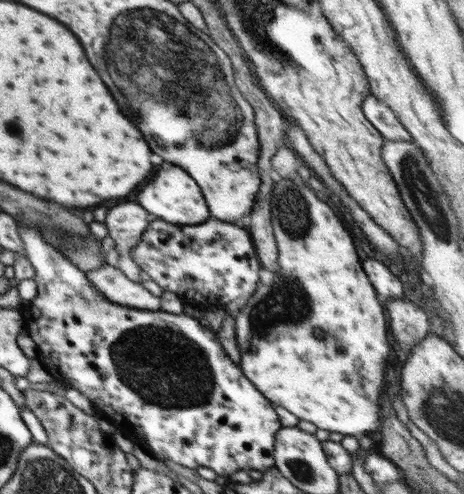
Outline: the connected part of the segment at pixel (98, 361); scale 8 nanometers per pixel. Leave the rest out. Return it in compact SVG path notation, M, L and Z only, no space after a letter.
M18 225L18 228L20 239L22 239L22 243L24 243L24 254L28 260L30 260L32 268L34 268L35 274L33 279L37 284L37 296L28 303L34 320L27 327L29 328L31 337L37 344L38 353L36 358L41 362L42 366L46 368L46 372L50 372L54 378L62 380L68 387L79 390L88 400L91 400L94 407L98 406L98 410L108 412L110 418L122 416L122 426L132 426L132 430L134 430L134 436L132 437L132 434L130 434L130 440L149 451L149 453L157 459L162 460L166 458L166 460L172 460L172 462L176 462L176 464L181 464L193 470L196 470L198 467L210 468L210 470L214 470L214 472L217 472L220 476L228 478L230 478L234 472L238 472L238 470L259 470L263 473L275 466L273 455L275 436L282 427L279 416L276 414L275 406L272 406L272 404L260 394L260 391L252 385L252 382L244 377L240 368L225 353L214 331L200 325L198 319L194 319L184 313L170 314L170 312L164 312L162 310L138 310L108 301L108 299L104 297L104 294L98 292L95 286L92 286L92 283L86 279L86 274L74 266L62 252L56 250L52 244L48 244L48 242L42 238L38 227L34 225L31 227Z

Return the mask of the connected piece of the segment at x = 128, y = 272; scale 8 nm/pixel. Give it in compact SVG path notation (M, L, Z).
M134 202L114 206L104 220L108 237L114 240L118 250L118 269L126 278L136 283L140 283L142 270L134 263L132 250L138 246L148 223L148 212L144 212L144 208Z

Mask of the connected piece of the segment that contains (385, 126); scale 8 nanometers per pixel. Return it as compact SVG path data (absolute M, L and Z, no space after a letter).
M369 94L364 99L363 111L385 140L411 140L411 134L396 118L395 112L374 95Z

